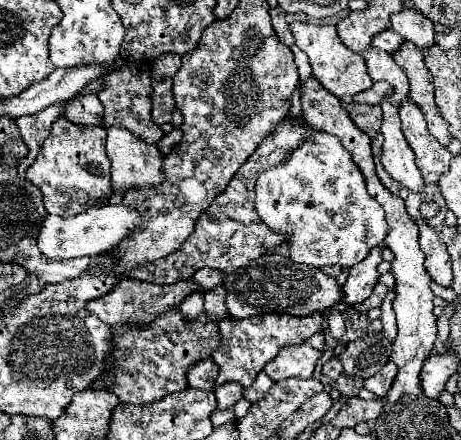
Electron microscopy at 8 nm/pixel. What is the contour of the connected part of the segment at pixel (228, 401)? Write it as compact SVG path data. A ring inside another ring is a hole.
M227 383L227 385L215 385L215 397L219 403L219 409L229 409L233 407L241 395L243 395L243 387L241 383Z

